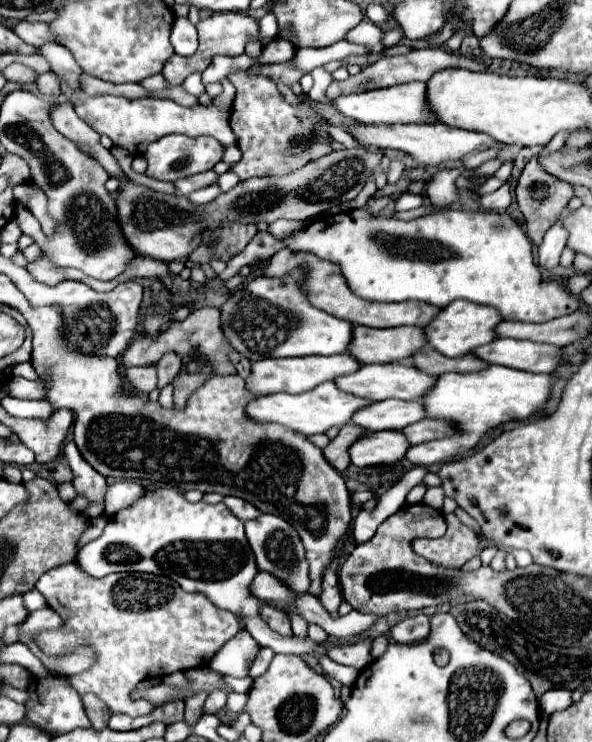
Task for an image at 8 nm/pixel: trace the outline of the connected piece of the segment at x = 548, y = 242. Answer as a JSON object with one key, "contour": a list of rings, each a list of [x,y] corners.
{"contour":[[[556,222],[544,236],[544,242],[540,244],[538,248],[538,264],[542,268],[548,268],[552,270],[554,266],[558,266],[558,260],[560,260],[560,254],[566,246],[566,240],[568,240],[568,232],[566,228]]]}

